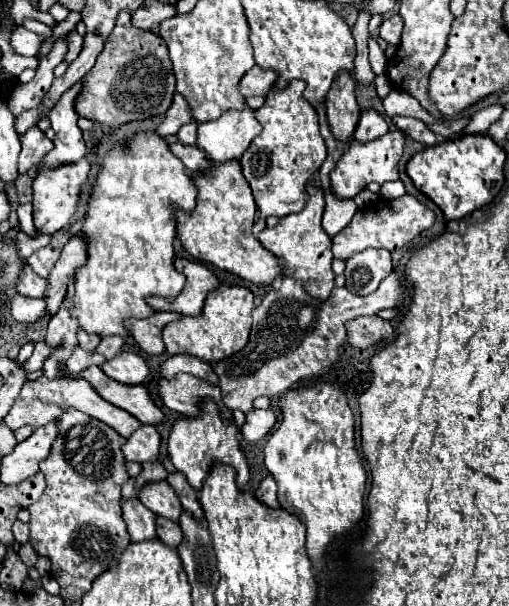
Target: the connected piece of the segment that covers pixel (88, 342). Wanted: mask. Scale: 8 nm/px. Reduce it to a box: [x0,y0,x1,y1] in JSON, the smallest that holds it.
[78,328,100,352]

